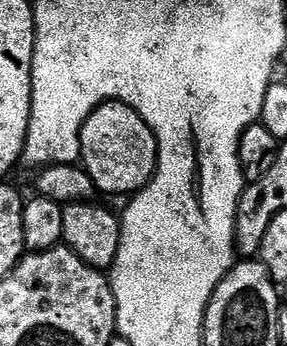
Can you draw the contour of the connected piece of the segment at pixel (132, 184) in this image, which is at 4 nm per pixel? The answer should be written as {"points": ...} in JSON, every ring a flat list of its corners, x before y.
{"points":[[116,101,98,103,95,110,84,116,79,138,81,138,82,159,80,162,102,196,132,196,134,193,142,191,157,171,157,138,155,133,149,128,147,121,143,121,143,117,139,117,139,113,135,109,131,109,126,103]]}

